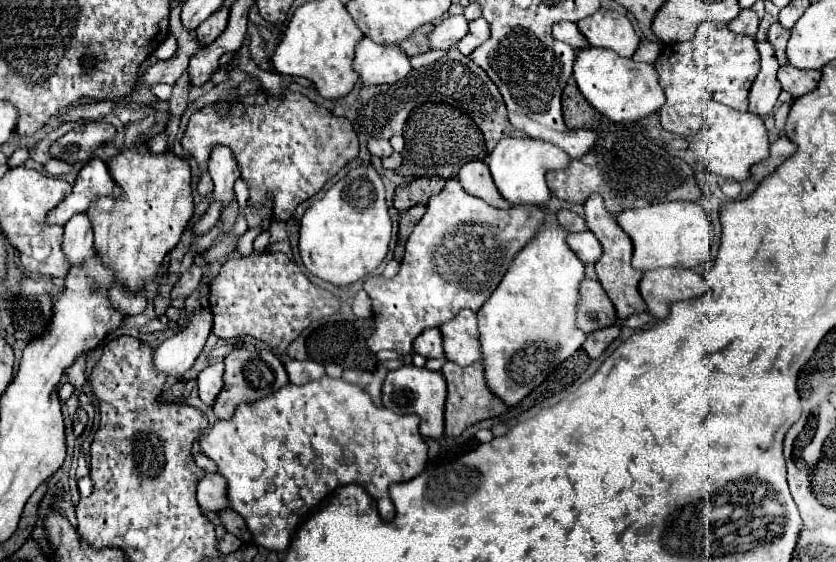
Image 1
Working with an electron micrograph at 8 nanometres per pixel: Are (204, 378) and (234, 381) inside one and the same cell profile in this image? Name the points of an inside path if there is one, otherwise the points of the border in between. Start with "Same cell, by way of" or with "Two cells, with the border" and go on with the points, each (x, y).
Two cells, with the border (212, 407), (214, 406), (215, 400), (217, 399), (217, 396), (221, 393), (222, 387), (224, 386), (224, 382), (222, 379), (224, 374), (223, 361)

